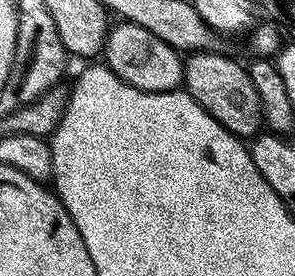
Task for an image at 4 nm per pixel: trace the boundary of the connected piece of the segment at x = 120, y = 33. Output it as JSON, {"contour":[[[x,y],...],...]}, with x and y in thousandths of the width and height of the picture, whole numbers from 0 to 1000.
{"contour":[[[400,80],[359,120],[356,243],[376,246],[424,304],[478,333],[583,333],[620,301],[624,217],[603,178],[519,130],[488,94]]]}

